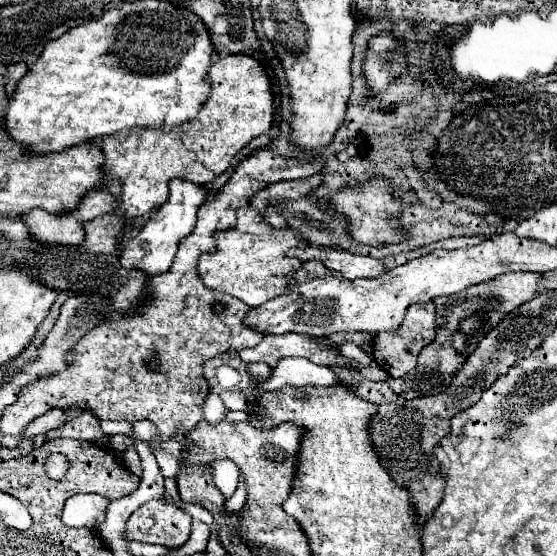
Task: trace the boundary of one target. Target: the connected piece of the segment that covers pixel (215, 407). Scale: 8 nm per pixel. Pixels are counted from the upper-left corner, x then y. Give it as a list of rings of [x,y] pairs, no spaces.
[[[208,394],[206,396],[206,400],[204,400],[204,420],[208,422],[208,424],[220,424],[220,422],[224,422],[226,420],[226,416],[228,416],[228,408],[226,408],[226,404],[220,400],[220,396],[218,394]]]

